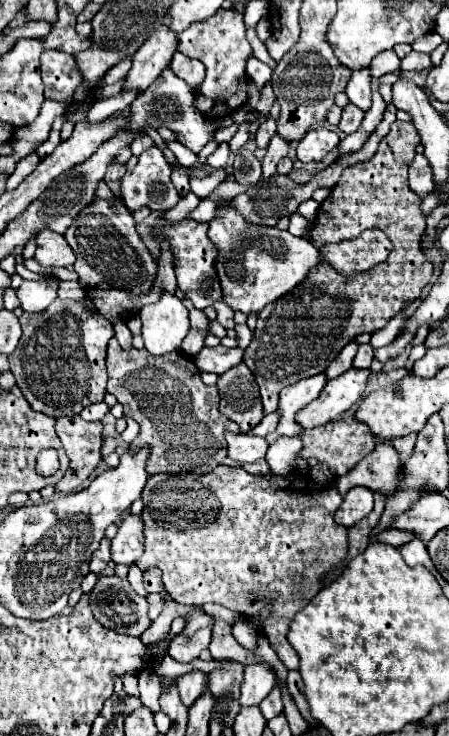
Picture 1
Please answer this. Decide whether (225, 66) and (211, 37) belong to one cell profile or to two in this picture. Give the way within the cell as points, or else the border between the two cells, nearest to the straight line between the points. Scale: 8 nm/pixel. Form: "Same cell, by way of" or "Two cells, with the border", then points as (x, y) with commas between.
Same cell, by way of (220, 52)

